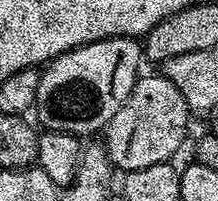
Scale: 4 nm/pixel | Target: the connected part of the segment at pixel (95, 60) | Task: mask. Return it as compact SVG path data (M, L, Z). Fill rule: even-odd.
M134 36L96 40L52 59L41 71L40 88L36 88L32 110L38 113L37 125L43 131L64 132L79 140L85 139L85 134L105 131L137 84L138 65L143 62L143 43Z

